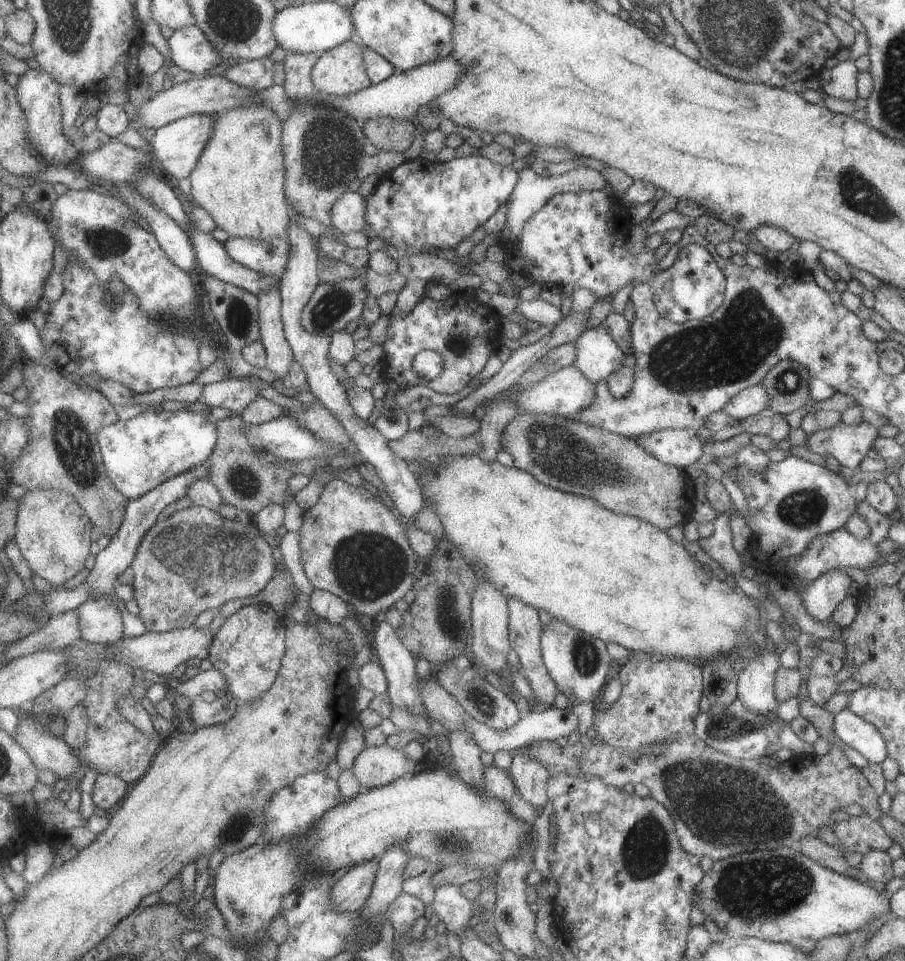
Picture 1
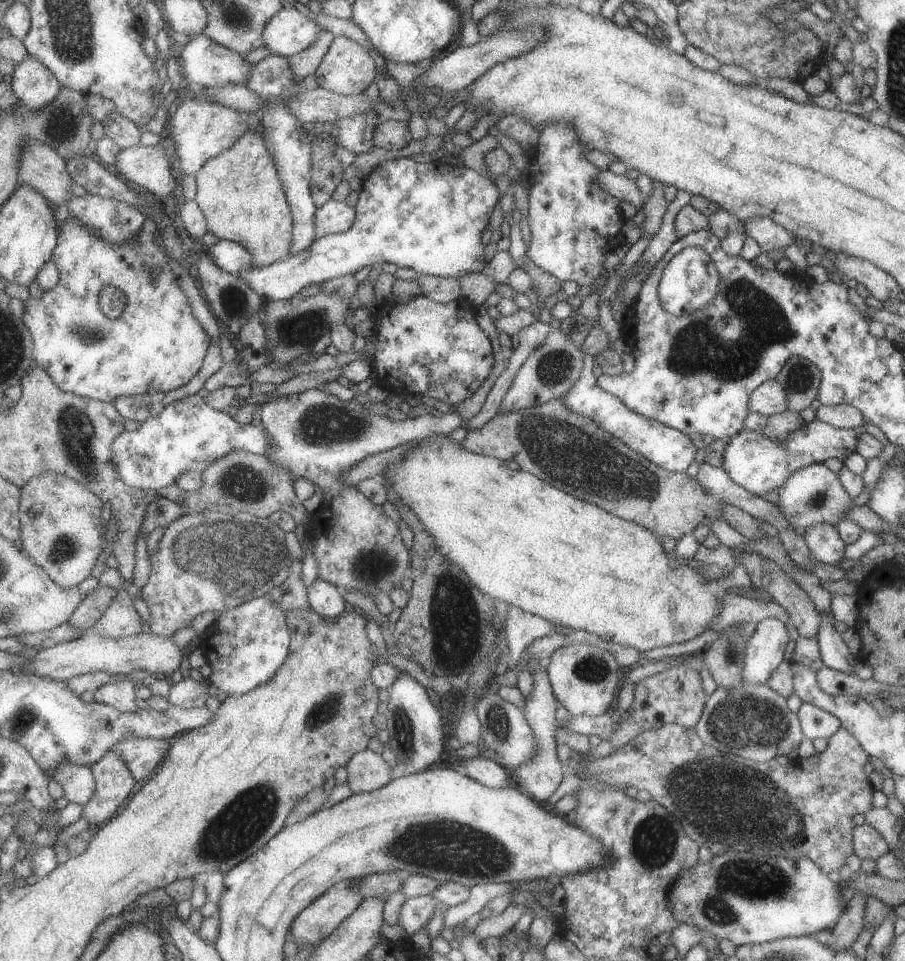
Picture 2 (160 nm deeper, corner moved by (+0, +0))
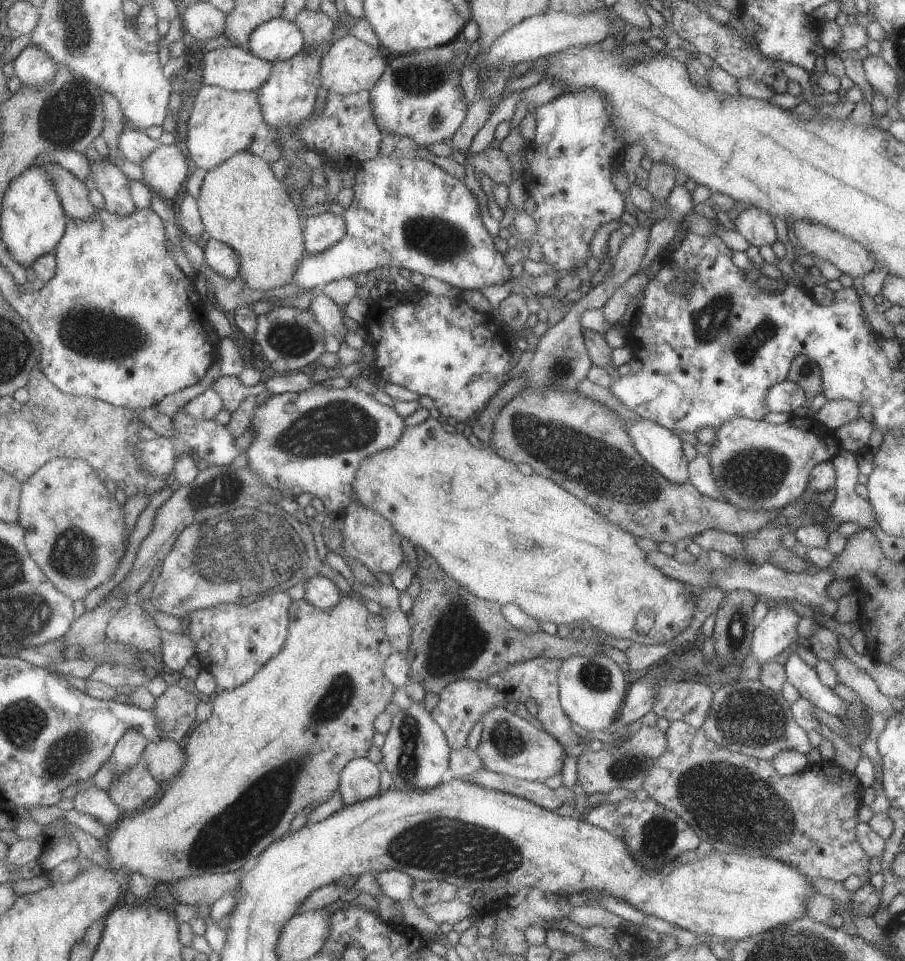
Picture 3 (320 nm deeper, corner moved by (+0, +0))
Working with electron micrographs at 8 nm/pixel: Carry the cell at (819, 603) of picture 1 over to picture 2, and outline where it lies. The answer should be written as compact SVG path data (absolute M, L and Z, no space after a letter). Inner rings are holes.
M830 612L819 614L822 621L819 630L817 631L816 639L818 642L818 649L820 652L820 659L822 660L822 664L827 668L841 671L842 673L847 673L848 675L853 675L853 673L849 672L849 669L851 666L856 664L858 660L851 656L850 650L847 649L841 634L836 631L836 628L834 627L835 620L833 619L833 616L831 616Z

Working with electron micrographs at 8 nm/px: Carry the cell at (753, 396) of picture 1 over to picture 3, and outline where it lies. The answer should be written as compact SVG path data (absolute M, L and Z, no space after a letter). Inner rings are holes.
M782 378L771 388L765 397L765 406L768 412L787 412L791 414L796 408L806 404L803 389L787 378Z

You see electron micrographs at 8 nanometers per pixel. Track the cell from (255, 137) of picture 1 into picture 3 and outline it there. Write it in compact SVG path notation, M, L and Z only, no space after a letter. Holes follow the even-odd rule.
M240 152L226 163L206 173L197 198L206 226L206 232L213 239L231 245L240 256L240 276L249 287L270 291L277 286L294 282L294 276L302 260L309 254L306 247L306 233L299 208L284 180L279 180L271 164L252 152Z

